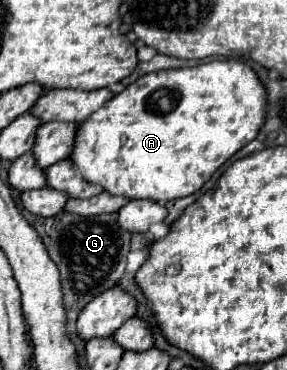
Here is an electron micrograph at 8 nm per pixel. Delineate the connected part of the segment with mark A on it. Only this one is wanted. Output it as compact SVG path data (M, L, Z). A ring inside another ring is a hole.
M235 59L147 73L77 125L69 161L85 181L101 185L103 191L113 195L159 203L187 197L201 189L231 155L257 137L265 121L265 103L265 89L255 71Z

